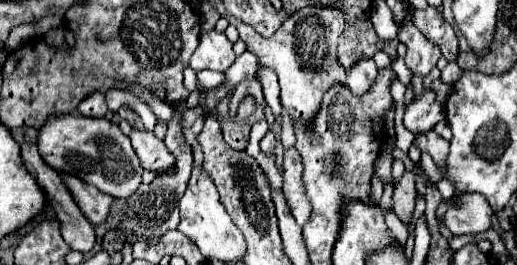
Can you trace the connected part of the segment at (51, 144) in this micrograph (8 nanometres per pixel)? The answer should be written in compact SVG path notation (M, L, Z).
M79 113L51 115L51 119L47 119L47 123L37 133L37 147L41 159L51 169L75 175L81 181L117 199L131 197L141 185L143 167L135 157L129 137L125 137L121 129L111 121L107 121L105 117L93 119L93 117L83 117Z

